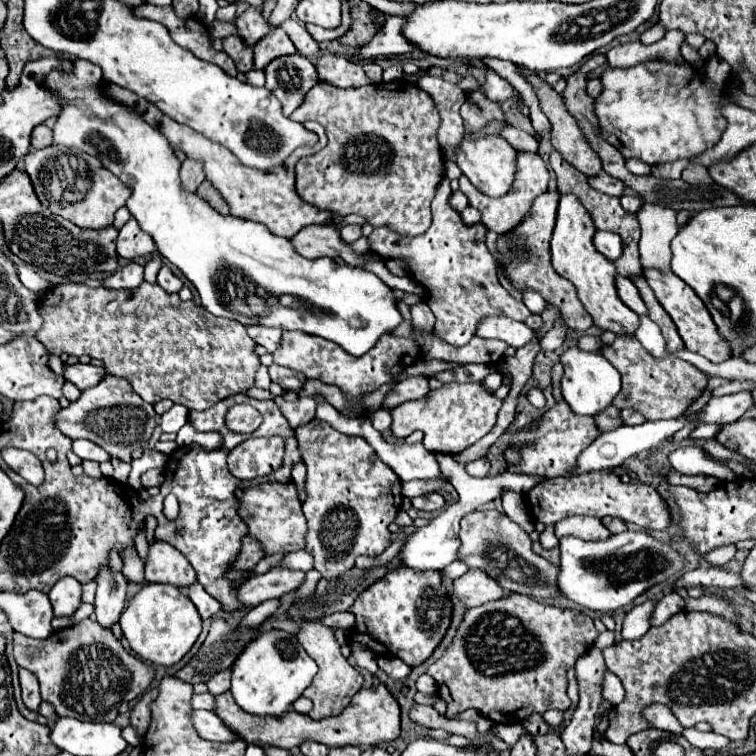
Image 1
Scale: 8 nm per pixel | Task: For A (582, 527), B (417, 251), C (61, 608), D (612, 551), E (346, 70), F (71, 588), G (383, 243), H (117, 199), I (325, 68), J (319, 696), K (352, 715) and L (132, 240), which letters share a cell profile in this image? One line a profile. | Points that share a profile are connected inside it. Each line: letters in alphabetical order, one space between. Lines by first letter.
A
B G
C F
D
E I
H
J
K
L

